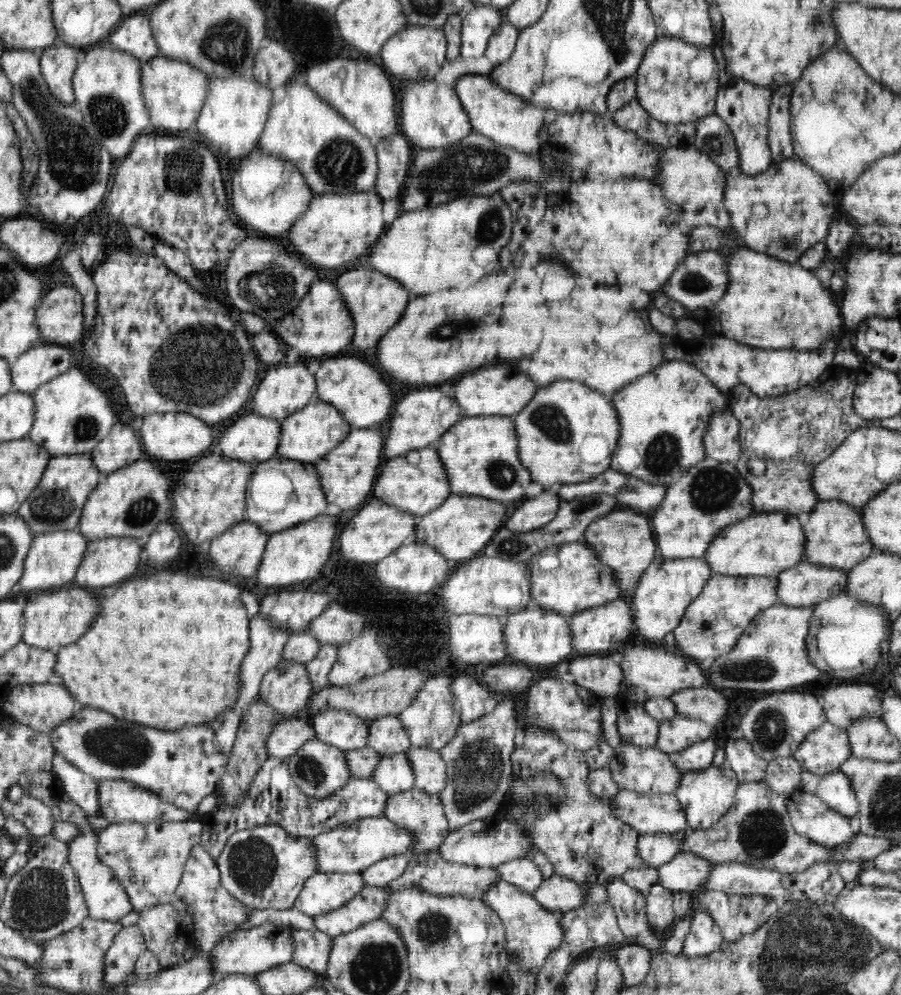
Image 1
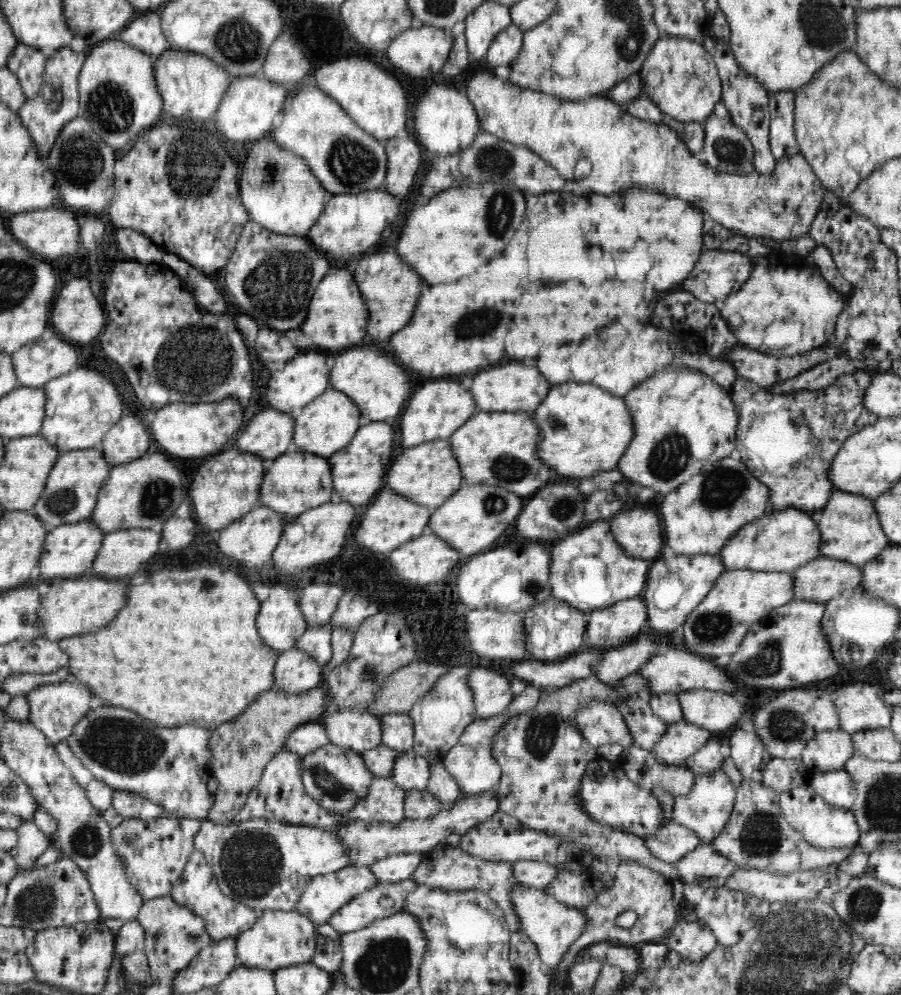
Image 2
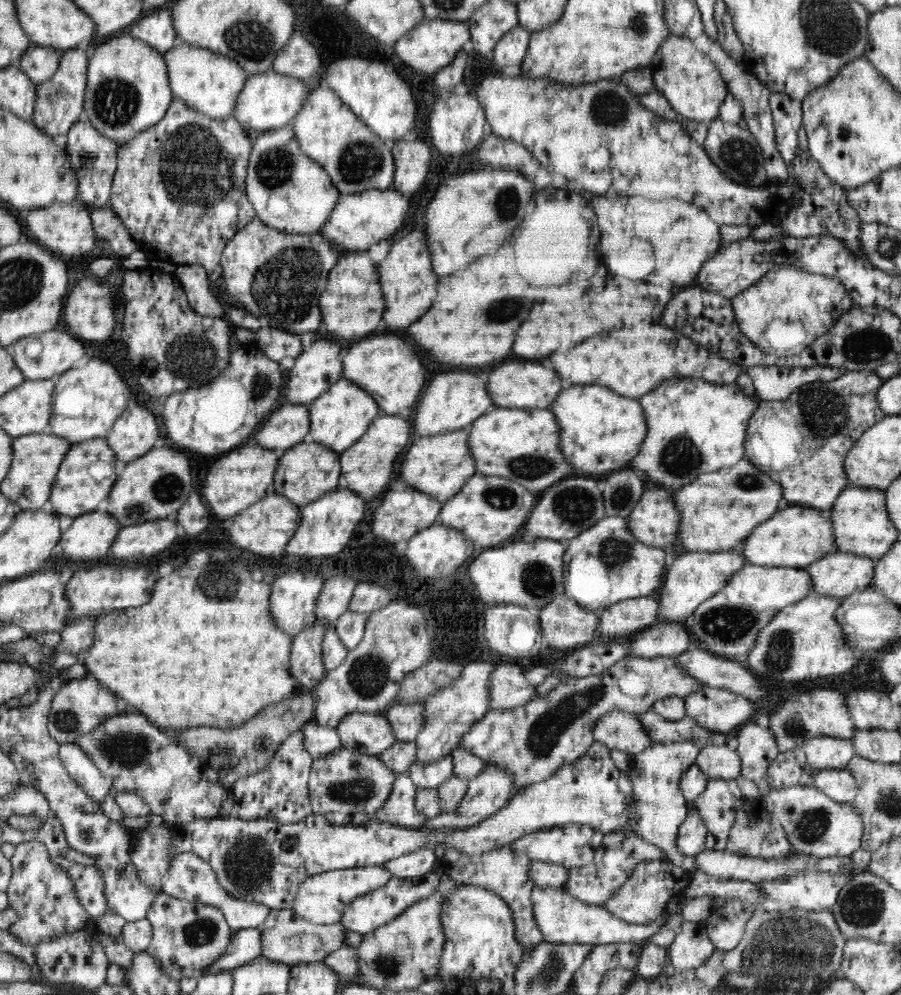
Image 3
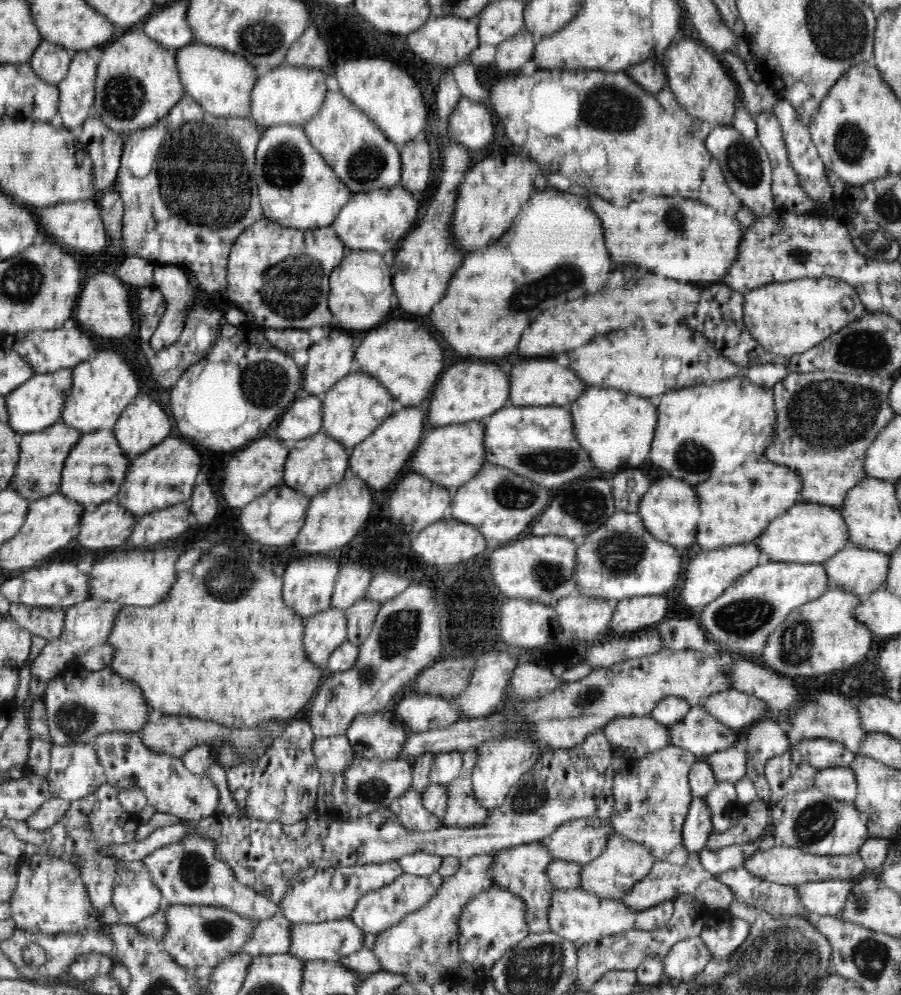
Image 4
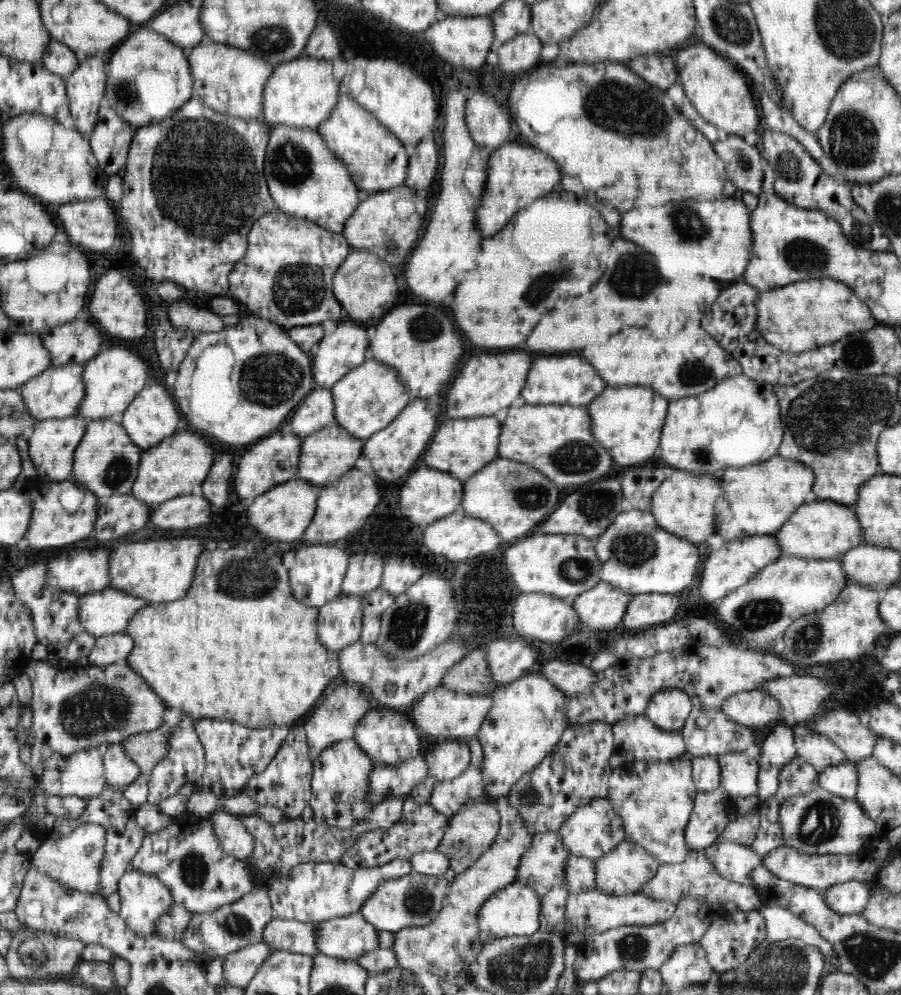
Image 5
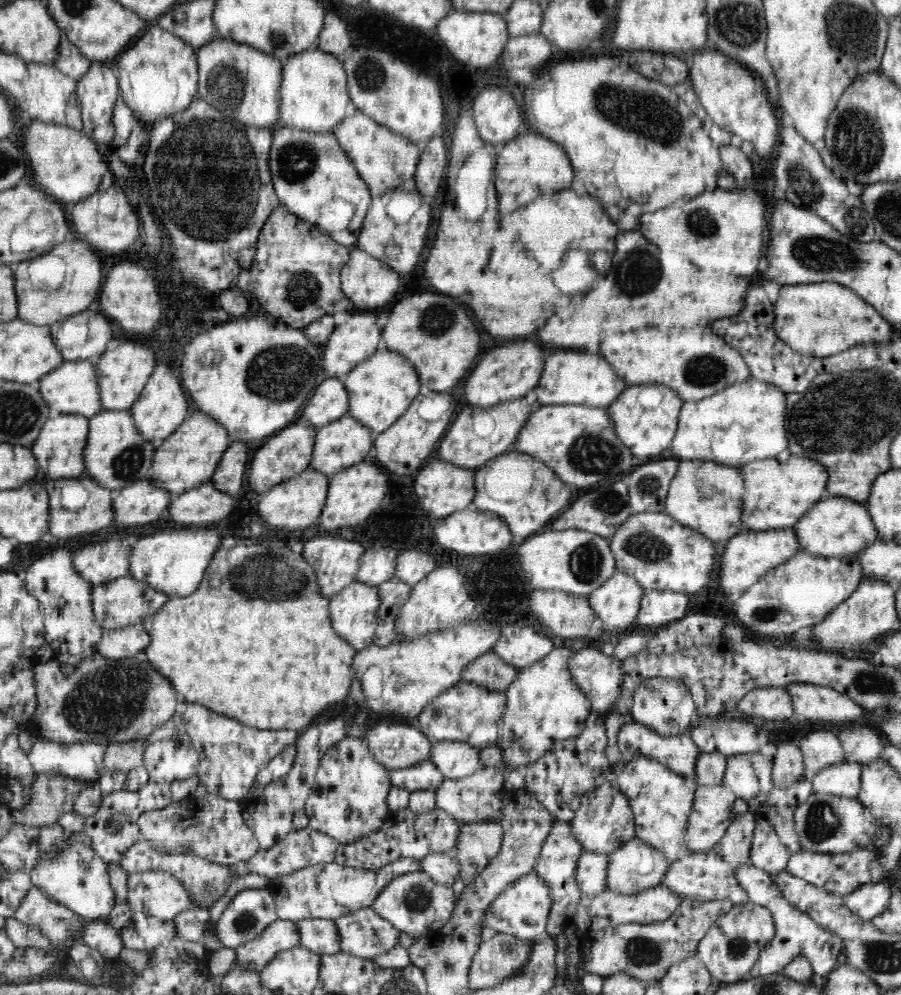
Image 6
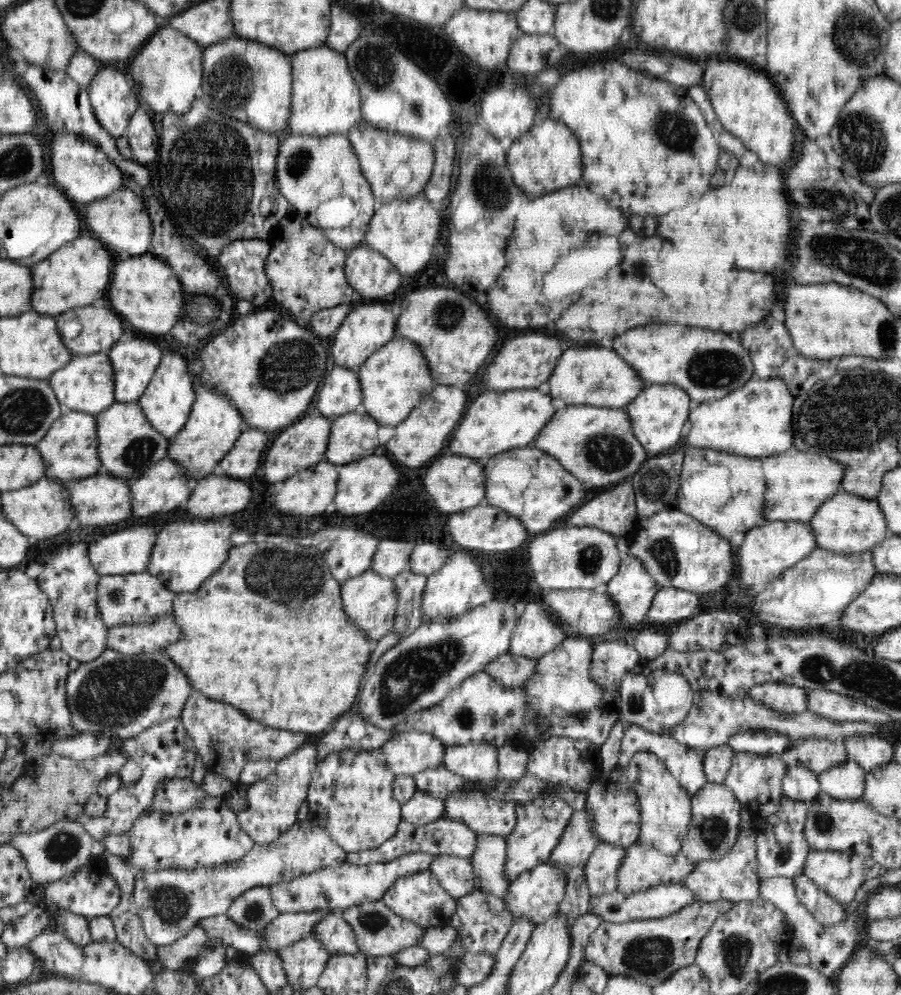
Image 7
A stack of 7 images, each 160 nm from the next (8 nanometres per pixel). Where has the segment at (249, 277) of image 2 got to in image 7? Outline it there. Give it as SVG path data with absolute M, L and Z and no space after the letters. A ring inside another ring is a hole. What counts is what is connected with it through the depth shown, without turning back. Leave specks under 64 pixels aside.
M294 214L284 217L267 238L271 245L270 254L266 258L266 275L272 285L272 300L288 310L298 325L309 328L310 317L320 309L327 309L339 304L352 303L356 299L354 288L346 280L344 274L347 250L337 248L318 227L312 226L306 219L297 217Z

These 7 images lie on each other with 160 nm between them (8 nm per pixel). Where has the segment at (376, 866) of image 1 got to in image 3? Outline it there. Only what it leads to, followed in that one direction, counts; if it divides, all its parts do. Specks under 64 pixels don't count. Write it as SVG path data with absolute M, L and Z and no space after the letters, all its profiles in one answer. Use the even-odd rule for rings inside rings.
M420 848L416 852L388 861L384 864L385 868L392 873L392 876L400 878L426 876L432 873L434 866L438 864L438 858L432 848Z

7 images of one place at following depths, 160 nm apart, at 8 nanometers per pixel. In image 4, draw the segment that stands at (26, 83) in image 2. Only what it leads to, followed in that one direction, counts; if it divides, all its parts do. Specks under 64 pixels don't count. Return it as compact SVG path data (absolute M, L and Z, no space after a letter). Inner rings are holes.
M42 40L34 51L30 64L34 73L50 84L58 84L66 78L72 51L53 42Z

